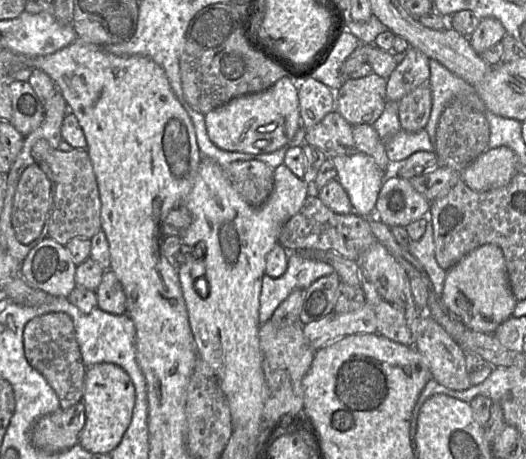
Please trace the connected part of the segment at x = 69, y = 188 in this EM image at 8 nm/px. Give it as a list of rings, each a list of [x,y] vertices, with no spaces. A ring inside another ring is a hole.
[[[38,140],[31,151],[34,163],[46,163],[54,178],[53,208],[48,227],[48,238],[65,246],[75,237],[91,239],[101,230],[101,202],[95,175],[86,150],[62,152],[52,149],[45,140]]]

